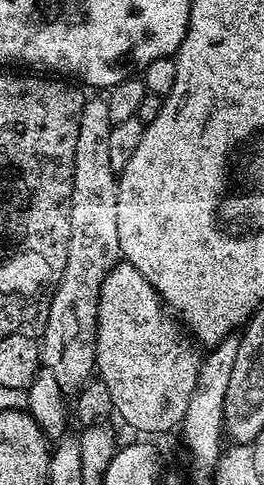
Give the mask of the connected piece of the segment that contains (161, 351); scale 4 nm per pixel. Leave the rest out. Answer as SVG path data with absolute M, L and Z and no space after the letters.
M126 262L116 264L99 295L95 367L98 379L109 390L114 415L139 432L178 429L193 386L197 386L201 356L187 345L188 337L178 327L141 270Z

